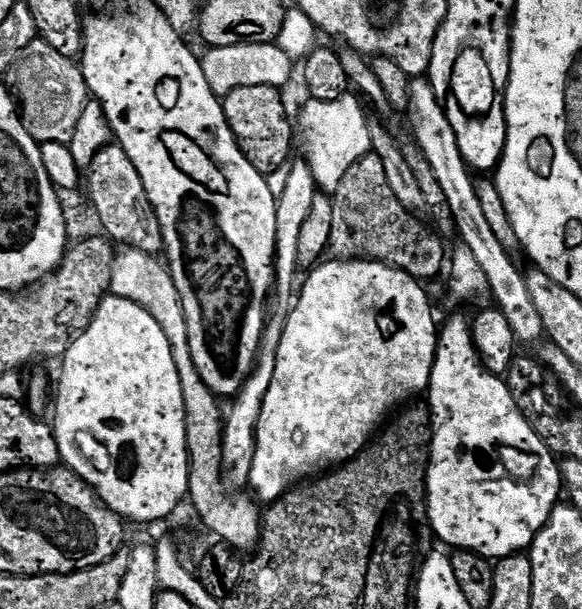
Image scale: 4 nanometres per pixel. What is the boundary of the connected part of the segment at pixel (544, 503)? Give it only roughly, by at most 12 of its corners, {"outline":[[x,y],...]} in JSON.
{"outline":[[438,336],[427,521],[488,560],[530,551],[560,463],[479,361]]}

